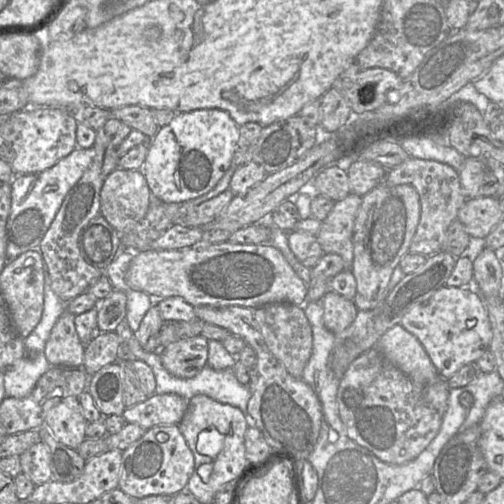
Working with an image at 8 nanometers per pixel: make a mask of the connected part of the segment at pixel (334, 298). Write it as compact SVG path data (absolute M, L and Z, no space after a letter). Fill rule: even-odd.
M329 290L322 298L325 327L332 333L340 333L348 328L356 319L358 309L353 300L348 300Z

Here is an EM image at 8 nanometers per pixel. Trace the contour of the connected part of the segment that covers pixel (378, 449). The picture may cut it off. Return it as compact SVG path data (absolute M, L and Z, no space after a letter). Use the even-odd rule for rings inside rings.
M373 347L349 365L340 380L337 404L340 419L350 439L371 451L379 460L401 465L415 459L436 437L447 409L449 392L447 380L440 377L432 384L418 384Z

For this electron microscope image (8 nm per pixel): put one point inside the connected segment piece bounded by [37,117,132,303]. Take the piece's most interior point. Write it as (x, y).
(70, 274)

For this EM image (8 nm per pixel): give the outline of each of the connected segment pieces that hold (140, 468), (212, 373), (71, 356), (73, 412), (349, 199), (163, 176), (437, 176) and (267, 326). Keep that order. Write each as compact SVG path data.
M178 425L154 426L147 429L140 439L122 452L118 488L132 499L140 499L150 495L173 496L186 490L188 481L194 471L194 465L193 453Z
M143 350L140 360L144 361L153 371L156 380L155 394L174 393L185 400L203 394L220 403L229 404L239 408L247 416L248 402L251 397L249 387L238 382L233 368L214 370L206 365L196 376L192 378L179 378L170 374L162 365L159 351Z
M65 309L52 328L45 345L51 366L82 367L86 346L79 339L74 321L75 315Z
M76 396L64 398L49 410L45 418L45 425L52 435L75 450L86 439L87 424Z
M350 193L343 200L335 202L329 215L321 222L316 238L324 254L338 254L346 270L351 270L354 259L354 221L362 203L362 197Z
M206 108L177 114L148 140L142 172L152 197L179 203L210 191L230 167L238 139L239 126L227 111Z
M409 157L400 165L388 170L384 182L388 186L411 185L419 195L420 219L409 252L426 257L441 252L447 229L457 220L458 212L467 200L461 188L458 171L434 160Z
M273 303L253 309L254 319L272 354L283 364L289 374L302 379L313 348L310 323L302 306L288 303Z

